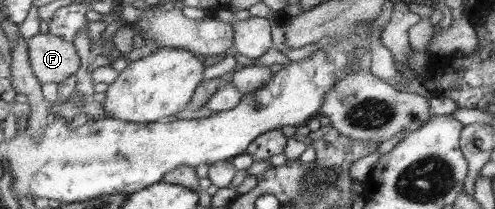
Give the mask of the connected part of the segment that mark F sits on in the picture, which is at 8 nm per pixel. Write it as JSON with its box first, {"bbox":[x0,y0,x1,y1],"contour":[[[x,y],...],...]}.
{"bbox":[26,32,80,84],"contour":[[[48,32],[26,40],[29,61],[41,84],[64,82],[80,68],[80,58],[72,41],[52,36]]]}

